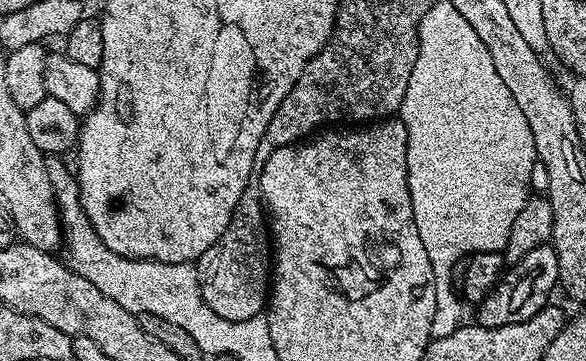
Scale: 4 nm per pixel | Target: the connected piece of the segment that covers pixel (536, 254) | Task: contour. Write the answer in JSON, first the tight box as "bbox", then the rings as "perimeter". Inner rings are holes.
{"bbox":[476,243,559,328],"perimeter":[[[552,243],[539,246],[531,250],[523,259],[512,265],[497,281],[489,292],[489,297],[482,300],[476,309],[476,323],[483,328],[498,328],[508,324],[527,322],[539,310],[543,310],[549,303],[549,295],[559,284],[559,258],[555,254]]]}

